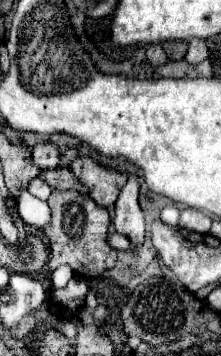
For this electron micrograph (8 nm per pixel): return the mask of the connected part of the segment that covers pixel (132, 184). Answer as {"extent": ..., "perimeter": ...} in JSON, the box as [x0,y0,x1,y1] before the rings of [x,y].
{"extent":[114,174,144,244],"perimeter":[[[130,174],[126,186],[122,188],[116,200],[116,212],[114,212],[116,232],[126,234],[136,244],[144,240],[144,216],[138,206],[138,194],[140,194],[140,180],[136,174]]]}

